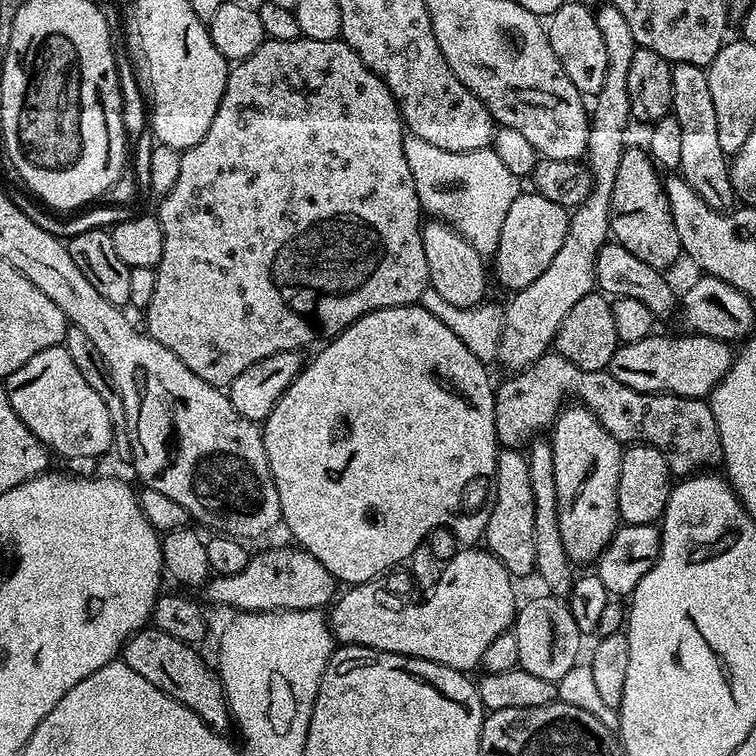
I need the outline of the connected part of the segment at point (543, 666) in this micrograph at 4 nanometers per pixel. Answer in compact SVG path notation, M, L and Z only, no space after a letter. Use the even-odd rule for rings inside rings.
M543 595L519 605L514 621L518 638L518 665L537 678L557 682L581 659L582 633L574 622L574 614L570 614L567 603L561 597Z

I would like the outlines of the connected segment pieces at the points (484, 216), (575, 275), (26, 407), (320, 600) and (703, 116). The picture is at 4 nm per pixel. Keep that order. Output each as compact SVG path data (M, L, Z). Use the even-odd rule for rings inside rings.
M408 134L404 138L404 149L406 162L410 162L410 174L414 174L421 209L429 217L443 220L462 234L481 256L491 257L498 246L510 202L514 202L522 191L521 181L506 168L491 147L473 152L438 150L438 146L430 146L430 142L422 142L422 138Z
M604 2L601 8L595 9L595 14L598 30L602 30L602 42L606 42L606 74L602 78L602 90L598 90L594 98L593 104L596 105L590 108L586 163L592 171L592 192L586 202L579 204L571 213L566 238L562 238L562 246L558 254L554 254L550 266L546 266L546 270L542 270L542 274L538 274L530 286L511 293L512 301L504 308L498 346L499 363L504 363L508 370L530 366L553 347L562 318L566 318L570 309L586 298L586 294L594 291L596 255L600 247L610 240L614 178L618 174L618 162L622 162L622 154L629 143L628 124L633 123L629 89L630 58L634 58L638 46L618 6Z
M62 346L34 354L30 362L7 376L2 387L10 398L14 414L22 418L30 434L41 440L49 453L88 460L113 451L110 410L106 410L106 402L98 398L98 390L82 378L78 366L74 366L74 358Z
M299 546L291 547L268 548L257 556L255 553L248 565L233 576L213 575L206 585L209 598L216 604L236 608L232 610L237 613L311 612L331 605L338 592L338 581L318 558Z
M672 64L672 81L674 82L674 94L672 95L671 115L676 116L682 125L682 162L678 169L679 175L683 176L690 186L694 186L694 194L698 194L698 198L702 198L702 202L706 202L706 206L721 210L735 209L738 197L730 182L729 157L718 142L718 118L714 115L714 101L710 98L708 73L704 68L693 64Z

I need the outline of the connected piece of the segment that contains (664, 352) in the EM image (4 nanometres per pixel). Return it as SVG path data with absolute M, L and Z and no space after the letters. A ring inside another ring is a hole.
M653 334L633 344L621 344L614 358L610 358L606 371L622 386L639 392L669 392L702 400L711 397L712 391L730 370L734 352L725 341L709 336L683 334L684 336L659 336Z

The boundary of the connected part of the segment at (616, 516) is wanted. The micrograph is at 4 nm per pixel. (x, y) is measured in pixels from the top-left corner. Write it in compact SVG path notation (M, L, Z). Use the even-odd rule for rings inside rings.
M583 406L565 407L557 416L555 424L550 429L550 439L552 449L554 450L554 486L558 486L558 527L562 534L562 546L566 548L566 554L572 559L573 565L580 564L591 565L593 562L600 559L600 555L604 553L604 547L612 541L612 535L616 529L621 527L622 521L620 511L618 510L618 478L622 470L622 445L619 440L615 440L612 435L606 430L606 426L602 426L602 422L594 415L591 410Z

